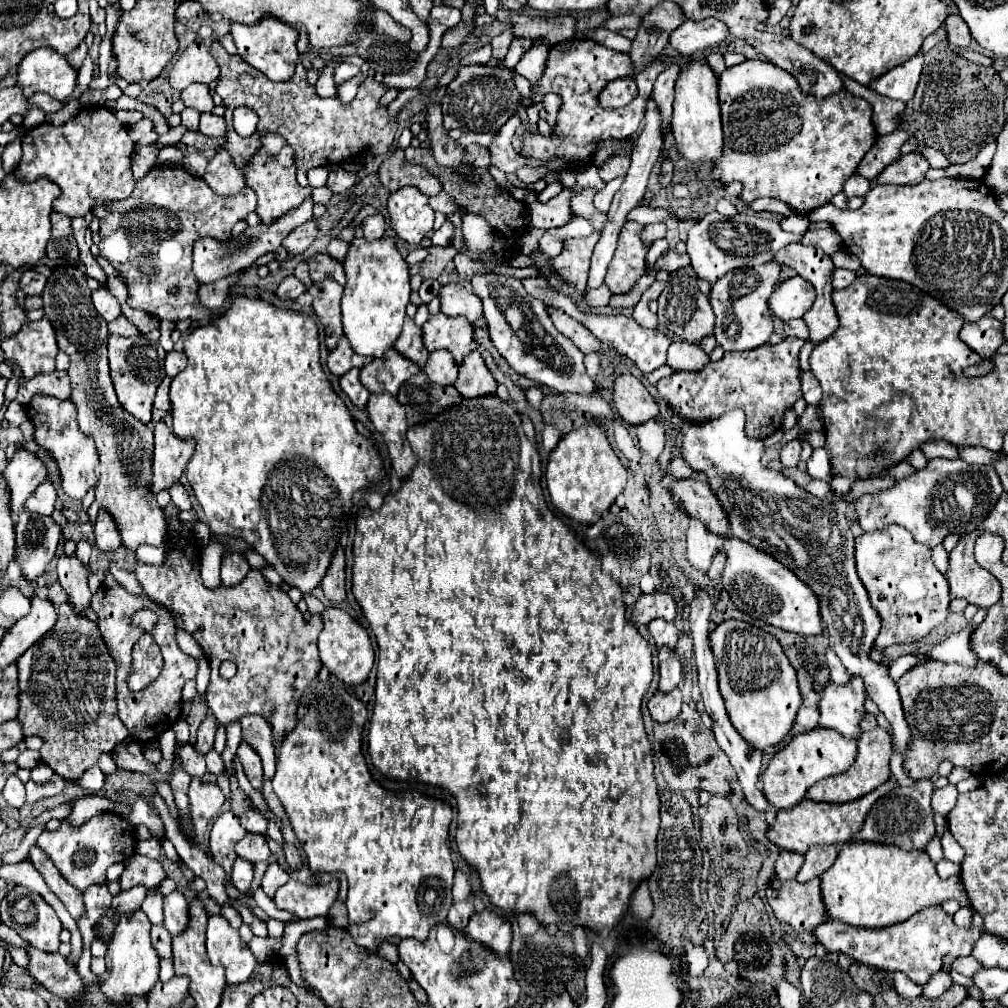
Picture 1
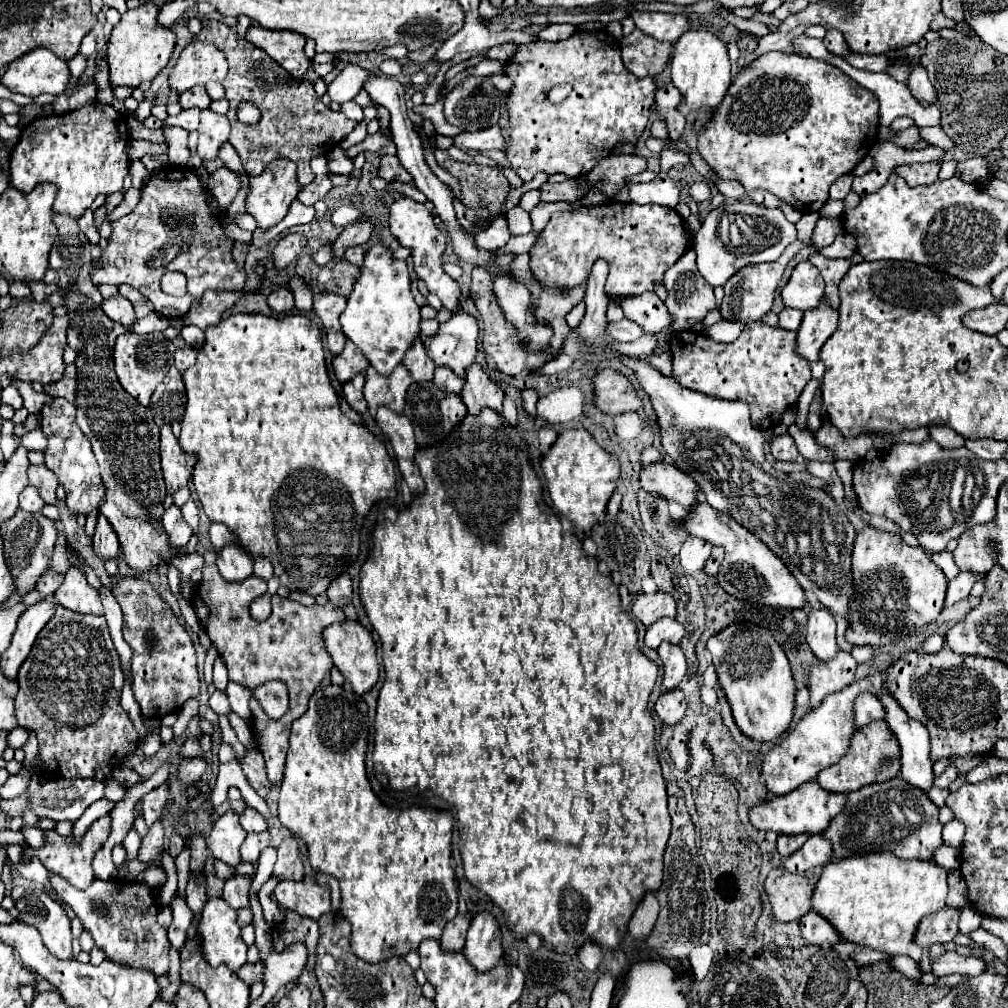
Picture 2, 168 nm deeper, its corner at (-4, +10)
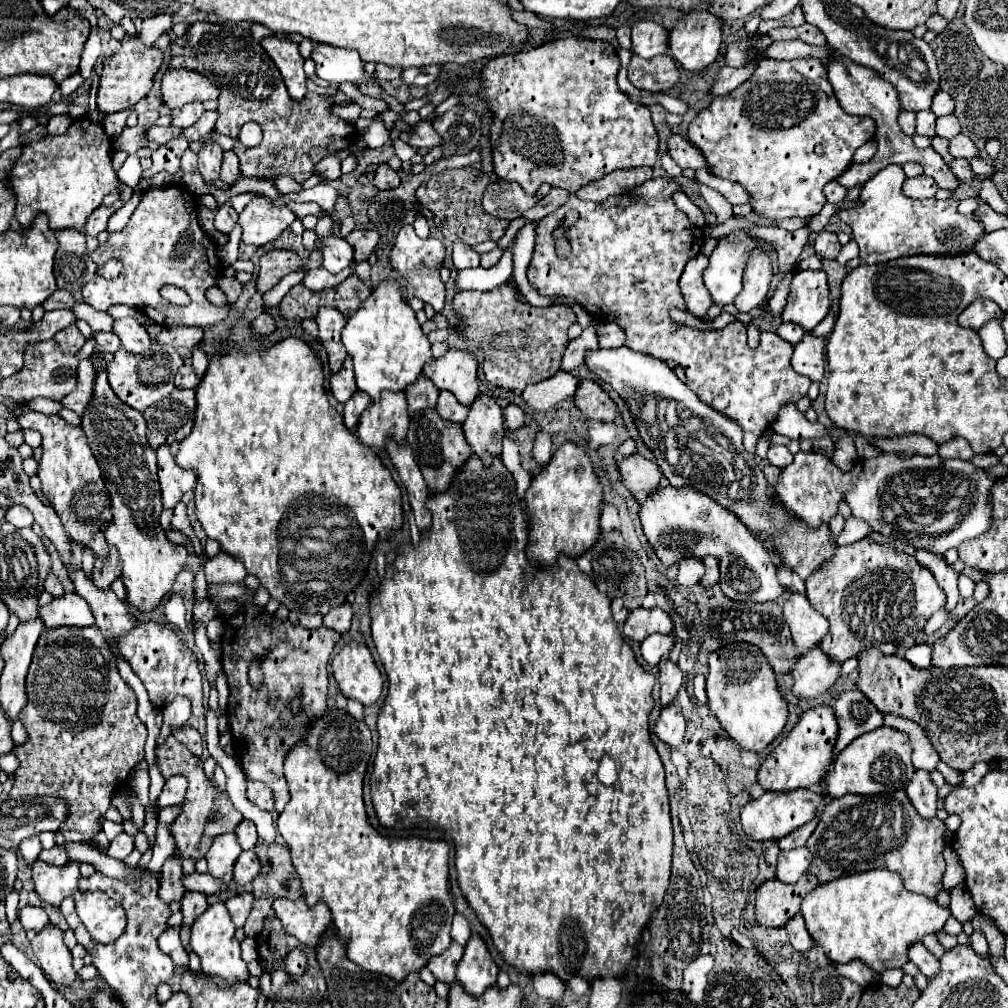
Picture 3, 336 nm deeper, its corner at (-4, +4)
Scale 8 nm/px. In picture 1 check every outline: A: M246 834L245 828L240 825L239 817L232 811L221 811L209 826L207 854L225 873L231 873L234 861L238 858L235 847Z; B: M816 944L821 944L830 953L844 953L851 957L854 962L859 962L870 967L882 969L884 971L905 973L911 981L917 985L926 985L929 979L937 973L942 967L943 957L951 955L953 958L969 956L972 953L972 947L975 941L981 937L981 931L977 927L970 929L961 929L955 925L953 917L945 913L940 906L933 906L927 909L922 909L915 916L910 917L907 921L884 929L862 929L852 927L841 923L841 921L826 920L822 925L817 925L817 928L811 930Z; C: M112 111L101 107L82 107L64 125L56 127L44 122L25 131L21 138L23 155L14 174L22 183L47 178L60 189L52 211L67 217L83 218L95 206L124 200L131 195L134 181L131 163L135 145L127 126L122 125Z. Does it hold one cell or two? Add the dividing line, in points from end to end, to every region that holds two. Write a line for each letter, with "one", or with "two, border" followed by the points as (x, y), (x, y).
A: one
B: one
C: one

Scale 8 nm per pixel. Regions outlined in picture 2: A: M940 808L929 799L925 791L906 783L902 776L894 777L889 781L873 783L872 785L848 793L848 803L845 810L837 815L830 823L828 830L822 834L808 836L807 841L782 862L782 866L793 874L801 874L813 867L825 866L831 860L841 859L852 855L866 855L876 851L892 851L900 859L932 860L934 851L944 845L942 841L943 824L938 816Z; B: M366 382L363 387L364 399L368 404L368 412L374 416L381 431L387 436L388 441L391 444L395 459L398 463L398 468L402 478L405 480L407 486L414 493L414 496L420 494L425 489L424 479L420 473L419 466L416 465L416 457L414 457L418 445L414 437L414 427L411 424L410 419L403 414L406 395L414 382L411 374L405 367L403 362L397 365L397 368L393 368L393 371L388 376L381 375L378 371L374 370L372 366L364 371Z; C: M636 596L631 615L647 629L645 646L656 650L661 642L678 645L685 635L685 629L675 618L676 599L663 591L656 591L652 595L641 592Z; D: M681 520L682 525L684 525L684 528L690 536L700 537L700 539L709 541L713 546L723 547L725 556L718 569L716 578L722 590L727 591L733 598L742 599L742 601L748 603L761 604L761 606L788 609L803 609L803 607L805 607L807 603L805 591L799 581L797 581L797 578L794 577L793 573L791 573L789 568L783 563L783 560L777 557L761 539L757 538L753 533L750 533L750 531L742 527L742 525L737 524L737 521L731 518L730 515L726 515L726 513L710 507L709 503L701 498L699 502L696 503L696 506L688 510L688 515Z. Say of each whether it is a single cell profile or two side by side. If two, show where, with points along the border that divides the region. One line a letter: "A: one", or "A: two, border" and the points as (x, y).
A: two, border (822, 835), (831, 843), (833, 859)
B: two, border (401, 412), (394, 411), (389, 406), (380, 405), (376, 409), (374, 416)
C: two, border (674, 618), (662, 616), (646, 627)
D: one

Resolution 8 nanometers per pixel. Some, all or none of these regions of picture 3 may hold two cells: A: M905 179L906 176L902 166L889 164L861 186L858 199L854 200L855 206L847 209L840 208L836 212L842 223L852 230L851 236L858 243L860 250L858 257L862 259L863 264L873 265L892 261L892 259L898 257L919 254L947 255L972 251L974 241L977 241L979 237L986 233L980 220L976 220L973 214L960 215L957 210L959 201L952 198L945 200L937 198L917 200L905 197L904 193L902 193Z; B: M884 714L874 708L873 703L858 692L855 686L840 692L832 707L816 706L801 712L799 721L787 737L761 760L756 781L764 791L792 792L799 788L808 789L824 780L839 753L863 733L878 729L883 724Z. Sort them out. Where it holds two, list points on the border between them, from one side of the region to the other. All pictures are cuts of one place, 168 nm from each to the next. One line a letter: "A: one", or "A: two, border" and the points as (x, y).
A: one
B: two, border (832, 707), (837, 723), (836, 739), (832, 746), (833, 760)

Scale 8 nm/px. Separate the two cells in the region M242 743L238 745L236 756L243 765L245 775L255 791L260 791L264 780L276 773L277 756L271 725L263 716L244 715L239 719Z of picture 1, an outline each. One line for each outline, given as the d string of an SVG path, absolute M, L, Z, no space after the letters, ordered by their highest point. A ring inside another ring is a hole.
M244 715L239 719L242 730L242 742L248 743L257 752L262 761L264 776L273 778L276 773L277 756L271 725L263 716Z
M242 742L238 745L236 756L239 757L238 759L240 759L240 763L243 765L245 775L247 775L247 779L253 789L260 791L264 780L264 772L261 758L259 758L257 752L248 743Z

